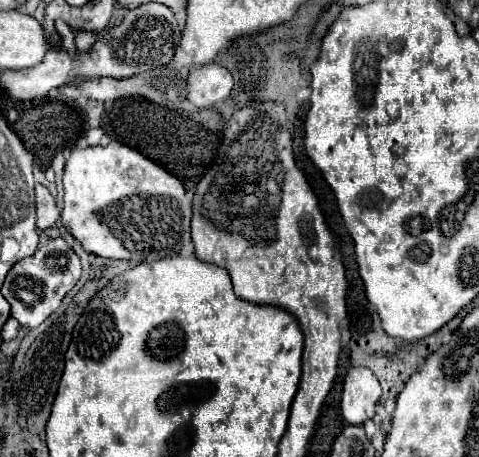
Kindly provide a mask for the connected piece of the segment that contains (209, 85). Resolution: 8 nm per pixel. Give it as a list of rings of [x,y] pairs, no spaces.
[[[217,63],[193,65],[189,69],[189,77],[185,79],[185,87],[189,103],[195,107],[213,107],[231,93],[233,77]]]

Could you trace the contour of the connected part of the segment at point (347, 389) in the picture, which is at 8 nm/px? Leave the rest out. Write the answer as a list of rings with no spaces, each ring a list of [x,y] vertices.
[[[351,367],[345,375],[341,395],[341,415],[351,425],[363,425],[375,417],[375,407],[381,397],[377,377],[365,367]]]

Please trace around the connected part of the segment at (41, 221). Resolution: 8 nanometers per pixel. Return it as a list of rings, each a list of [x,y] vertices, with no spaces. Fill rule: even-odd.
[[[41,183],[35,185],[35,201],[37,201],[37,227],[41,231],[53,227],[59,219],[59,209],[53,195]]]

